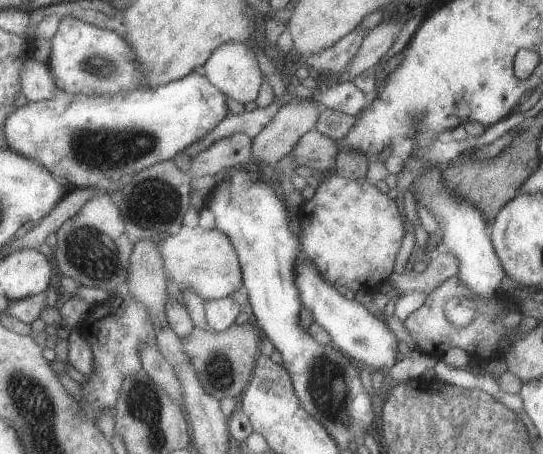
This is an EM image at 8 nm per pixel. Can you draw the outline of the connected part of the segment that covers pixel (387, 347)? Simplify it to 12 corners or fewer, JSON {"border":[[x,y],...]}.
{"border":[[300,257],[302,307],[332,345],[388,371],[400,344],[387,322]]}

